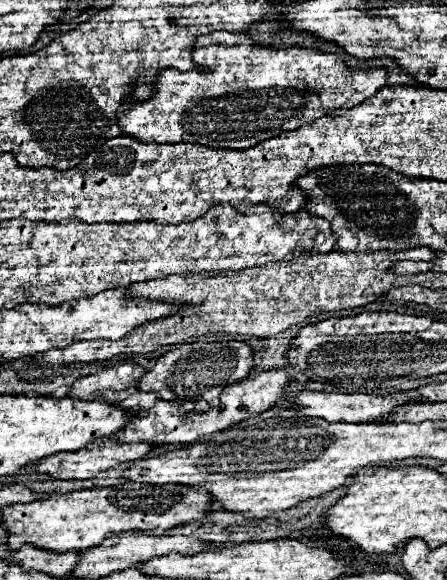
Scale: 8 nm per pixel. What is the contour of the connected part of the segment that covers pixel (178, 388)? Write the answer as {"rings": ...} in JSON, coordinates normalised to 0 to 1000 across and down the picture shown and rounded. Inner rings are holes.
{"rings":[[[432,590],[405,593],[365,610],[342,638],[324,638],[311,652],[311,672],[347,676],[360,690],[441,690],[459,672],[481,666],[512,666],[557,648],[566,634],[566,603],[548,590]]]}

